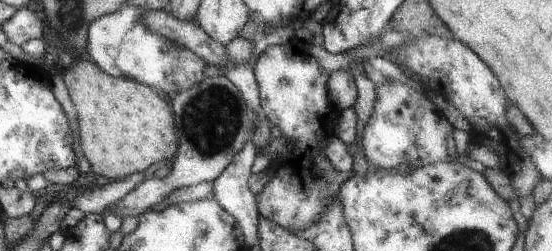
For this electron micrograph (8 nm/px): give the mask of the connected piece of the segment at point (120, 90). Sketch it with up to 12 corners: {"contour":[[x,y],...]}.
{"contour":[[86,58],[62,78],[81,151],[120,180],[175,154],[151,87]]}

